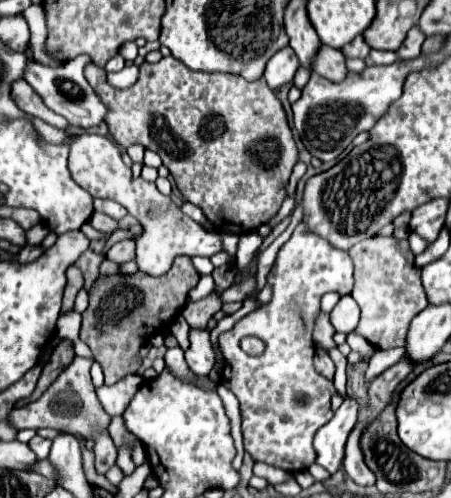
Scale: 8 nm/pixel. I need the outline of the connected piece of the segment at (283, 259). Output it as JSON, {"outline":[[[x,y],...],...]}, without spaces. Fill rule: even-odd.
{"outline":[[[298,224],[292,238],[278,252],[268,274],[272,300],[244,316],[232,330],[220,336],[220,350],[226,362],[222,368],[222,384],[230,388],[240,402],[246,452],[254,462],[272,464],[290,474],[314,464],[316,452],[312,438],[316,430],[332,418],[330,396],[336,392],[334,384],[312,366],[312,330],[320,314],[320,298],[326,292],[350,294],[354,286],[348,252],[332,248],[324,238],[306,230],[304,224]],[[246,336],[260,338],[266,350],[260,356],[248,356],[240,348],[240,340]]]}

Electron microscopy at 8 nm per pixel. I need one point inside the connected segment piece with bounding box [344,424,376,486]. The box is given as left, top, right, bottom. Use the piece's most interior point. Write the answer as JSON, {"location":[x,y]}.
{"location":[354,465]}

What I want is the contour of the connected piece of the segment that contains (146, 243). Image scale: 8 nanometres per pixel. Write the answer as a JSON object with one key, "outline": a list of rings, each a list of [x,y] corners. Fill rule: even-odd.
{"outline":[[[88,132],[80,134],[70,146],[68,168],[78,186],[82,186],[94,198],[120,202],[128,214],[132,214],[144,226],[144,234],[136,240],[136,264],[140,272],[160,276],[172,268],[174,258],[180,254],[212,256],[222,250],[222,242],[216,232],[206,232],[198,222],[188,218],[170,196],[158,192],[154,182],[132,176],[132,170],[122,162],[120,148],[114,140]]]}

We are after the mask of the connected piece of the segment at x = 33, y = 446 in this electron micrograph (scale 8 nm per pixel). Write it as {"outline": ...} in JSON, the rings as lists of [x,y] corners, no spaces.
{"outline":[[[34,436],[34,438],[28,442],[28,446],[30,446],[30,450],[36,454],[36,458],[38,458],[38,460],[44,460],[44,458],[48,456],[48,452],[50,452],[52,442],[50,442],[50,440],[46,440],[46,438]]]}

